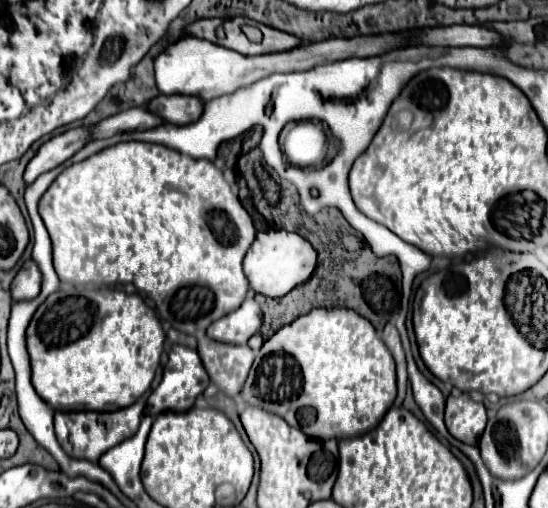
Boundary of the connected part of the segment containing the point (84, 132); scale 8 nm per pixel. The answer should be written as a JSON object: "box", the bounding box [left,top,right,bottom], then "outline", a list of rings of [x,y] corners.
{"box":[24,128,88,186],"outline":[[[88,128],[66,130],[64,134],[58,134],[58,136],[50,138],[48,142],[44,142],[42,148],[38,150],[38,154],[26,166],[26,172],[24,172],[26,186],[32,184],[32,180],[36,180],[40,174],[54,170],[64,160],[72,158],[86,142],[88,142]]]}

